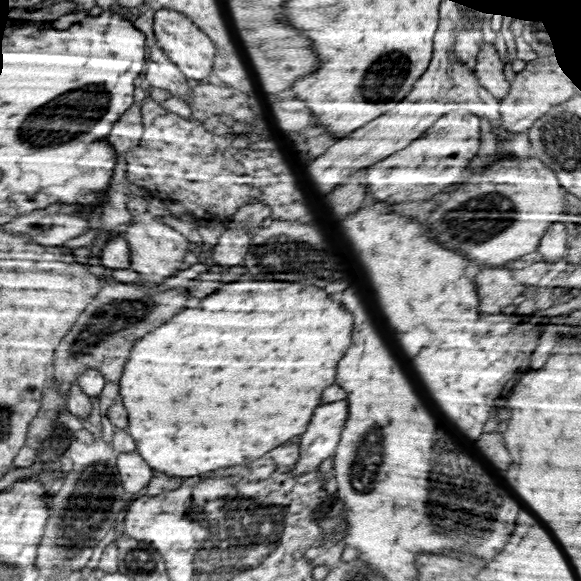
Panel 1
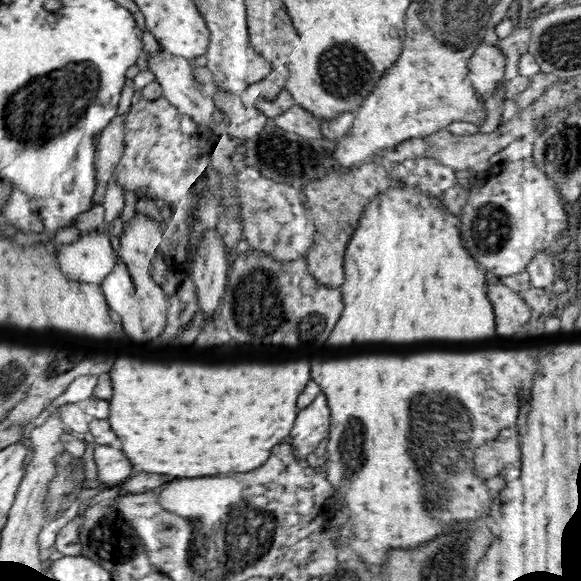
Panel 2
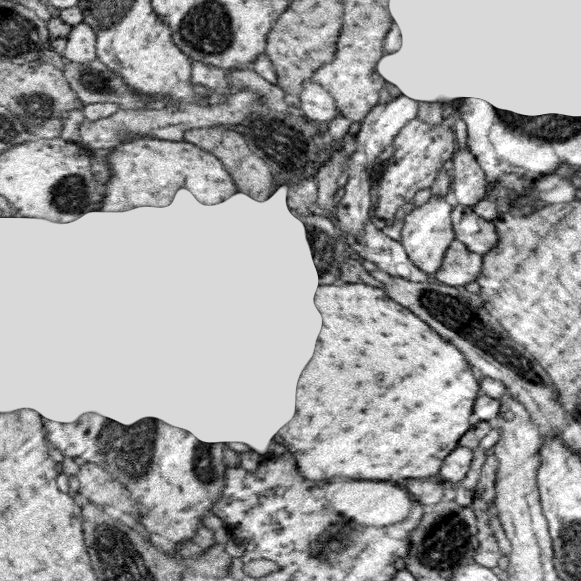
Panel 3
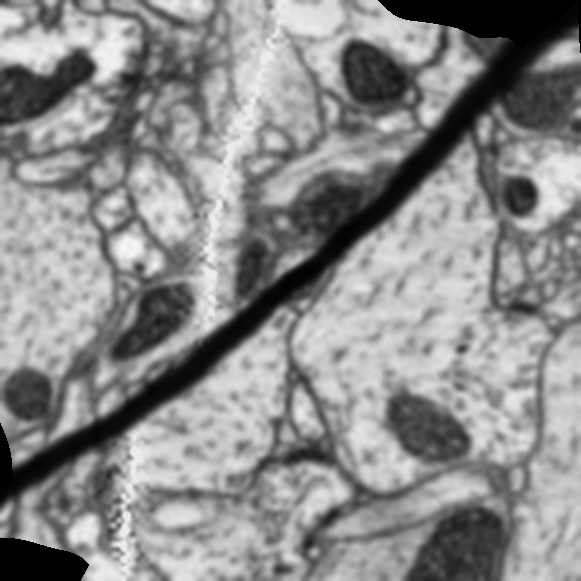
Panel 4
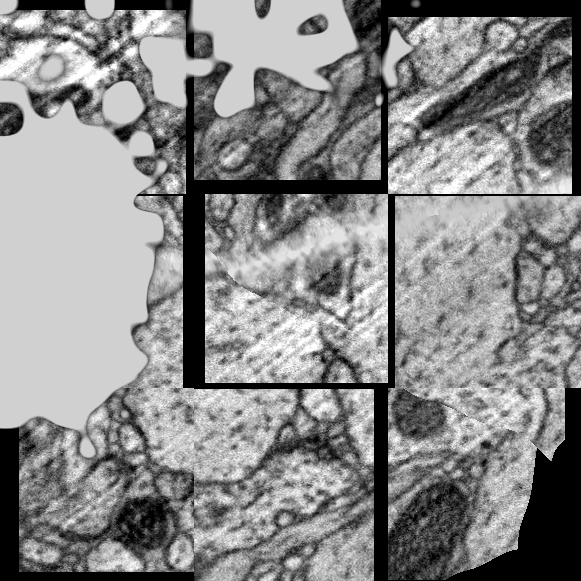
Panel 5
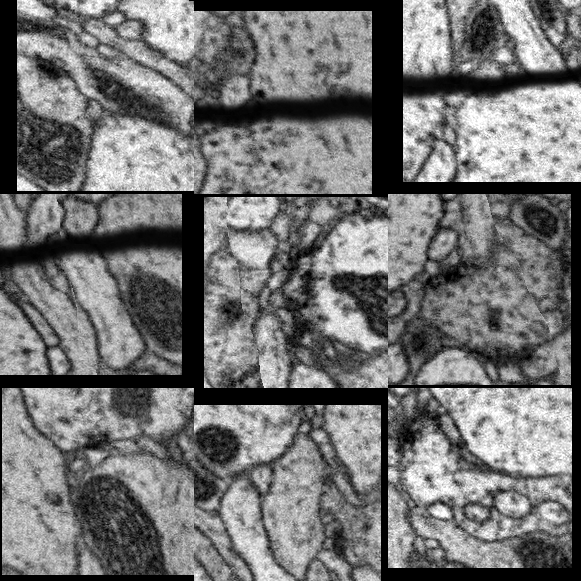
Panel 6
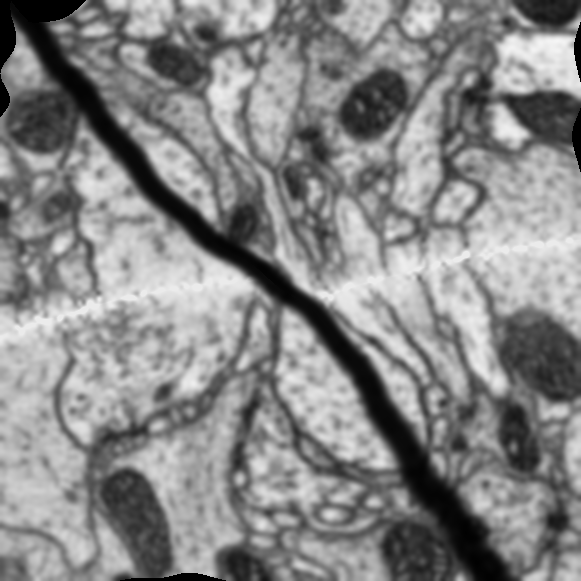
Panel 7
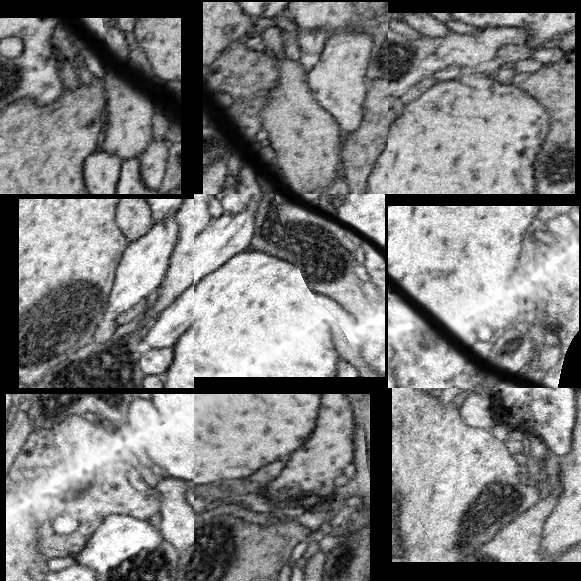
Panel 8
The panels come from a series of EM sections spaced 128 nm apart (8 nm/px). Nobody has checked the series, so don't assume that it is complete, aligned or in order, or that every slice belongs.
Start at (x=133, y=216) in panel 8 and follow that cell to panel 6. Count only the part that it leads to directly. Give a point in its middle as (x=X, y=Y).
(x=81, y=218)

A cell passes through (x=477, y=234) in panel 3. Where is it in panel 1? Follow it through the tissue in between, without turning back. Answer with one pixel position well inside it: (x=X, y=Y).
(x=47, y=230)

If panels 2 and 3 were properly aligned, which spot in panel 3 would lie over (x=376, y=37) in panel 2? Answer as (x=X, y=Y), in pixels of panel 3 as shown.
(x=170, y=6)

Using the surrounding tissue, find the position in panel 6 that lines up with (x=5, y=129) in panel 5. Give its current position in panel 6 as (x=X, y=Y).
(x=380, y=333)

